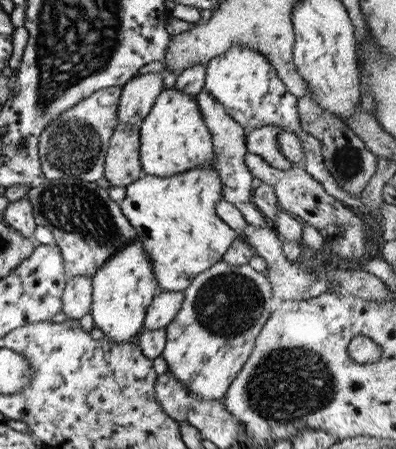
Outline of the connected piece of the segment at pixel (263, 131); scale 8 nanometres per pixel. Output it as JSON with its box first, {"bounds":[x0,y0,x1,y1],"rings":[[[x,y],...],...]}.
{"bounds":[245,125,295,170],"rings":[[[275,125],[257,127],[245,138],[246,150],[250,154],[259,156],[276,169],[289,170],[295,164],[288,161],[287,158],[283,158],[279,152],[277,140],[275,140],[282,131],[281,127]]]}

